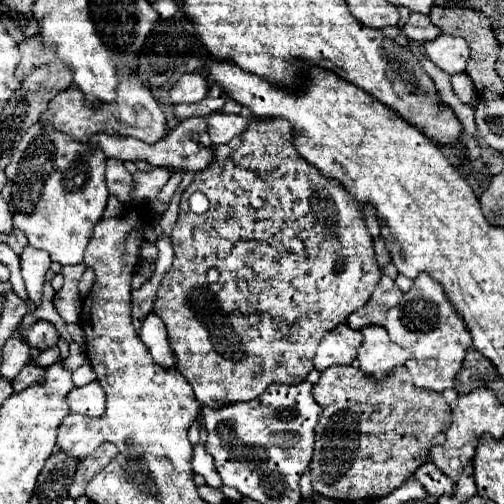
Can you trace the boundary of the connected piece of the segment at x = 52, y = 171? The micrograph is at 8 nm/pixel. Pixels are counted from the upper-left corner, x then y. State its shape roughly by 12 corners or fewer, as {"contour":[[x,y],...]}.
{"contour":[[23,134],[1,196],[31,246],[83,262],[109,198],[101,148]]}

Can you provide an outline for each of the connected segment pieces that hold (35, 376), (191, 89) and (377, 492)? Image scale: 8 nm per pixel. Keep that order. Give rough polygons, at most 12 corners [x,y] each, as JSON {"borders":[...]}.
{"borders":[[[27,364],[13,380],[13,390],[43,380],[41,366]],[[187,72],[171,88],[173,104],[199,102],[209,80]],[[405,366],[321,372],[311,484],[339,502],[397,490],[451,408]]]}

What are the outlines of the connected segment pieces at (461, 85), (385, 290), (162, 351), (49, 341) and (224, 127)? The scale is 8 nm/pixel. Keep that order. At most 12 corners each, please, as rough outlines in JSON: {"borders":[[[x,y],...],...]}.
{"borders":[[[453,74],[451,86],[461,102],[469,104],[477,94],[471,78]],[[383,276],[369,302],[353,312],[347,326],[383,326],[385,314],[403,292]],[[147,314],[139,338],[157,364],[175,366],[165,324]],[[37,320],[25,338],[31,348],[57,346],[59,332],[51,322]],[[237,114],[207,116],[211,142],[229,144],[243,132],[247,118]]]}

